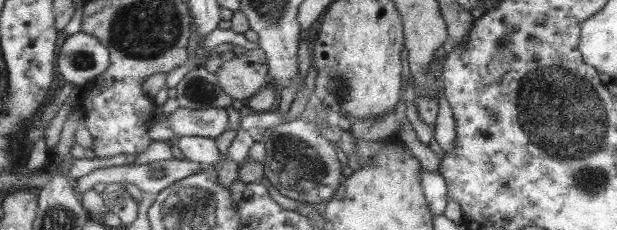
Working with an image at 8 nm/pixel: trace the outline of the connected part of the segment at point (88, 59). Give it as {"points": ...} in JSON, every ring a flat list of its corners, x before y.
{"points":[[81,31,62,40,57,54,57,73,75,86,82,87,109,65,109,54,97,39]]}

